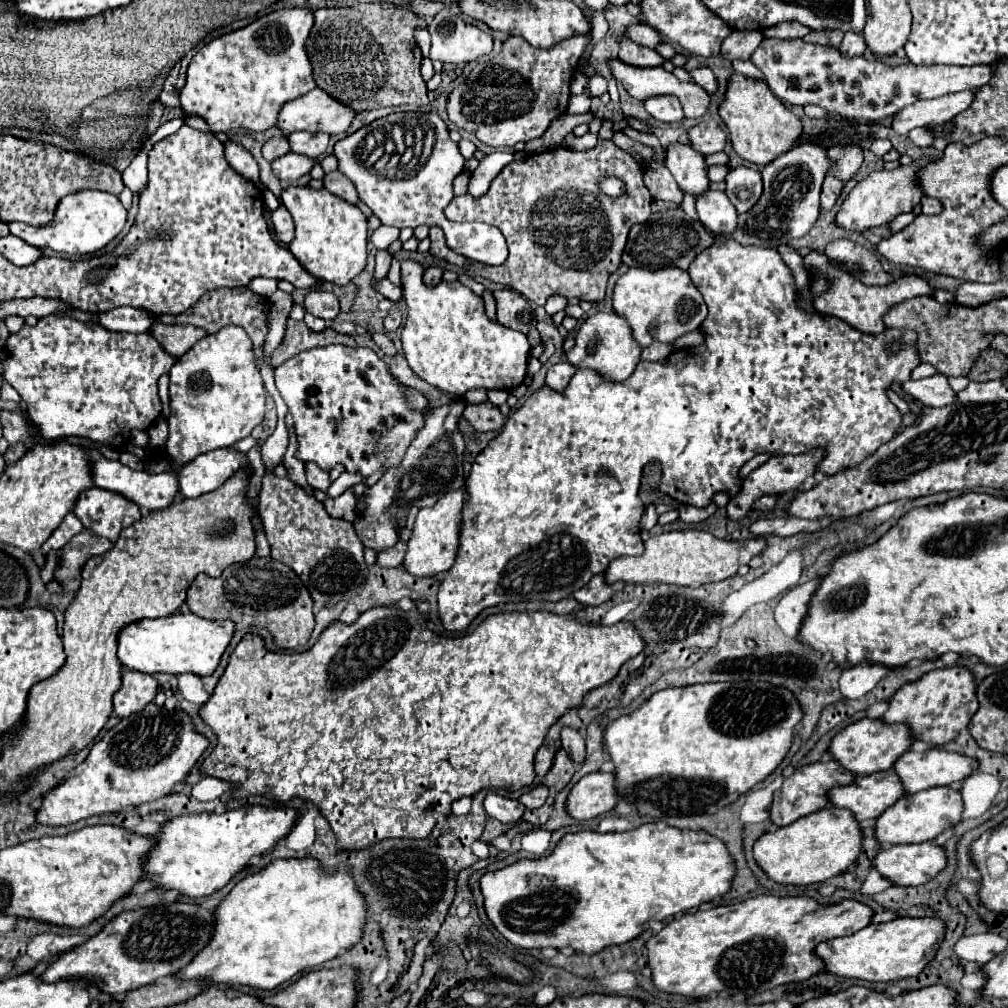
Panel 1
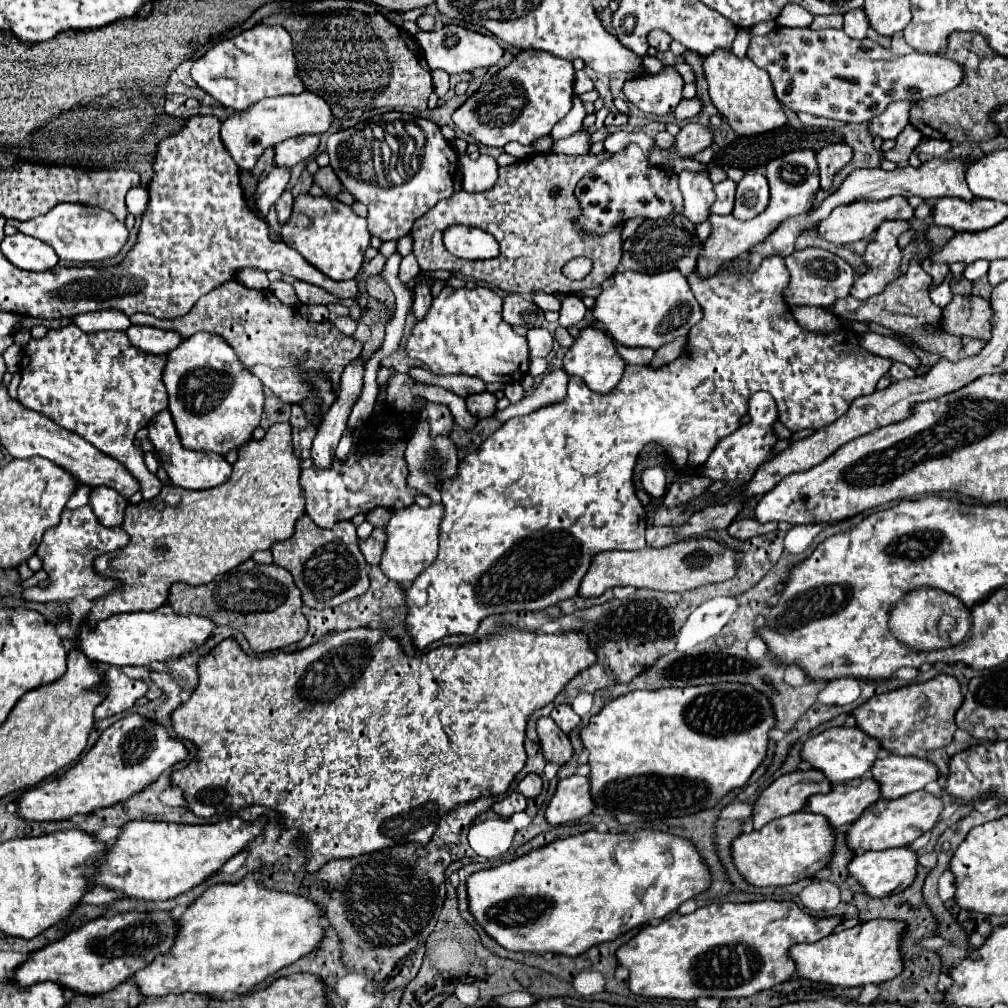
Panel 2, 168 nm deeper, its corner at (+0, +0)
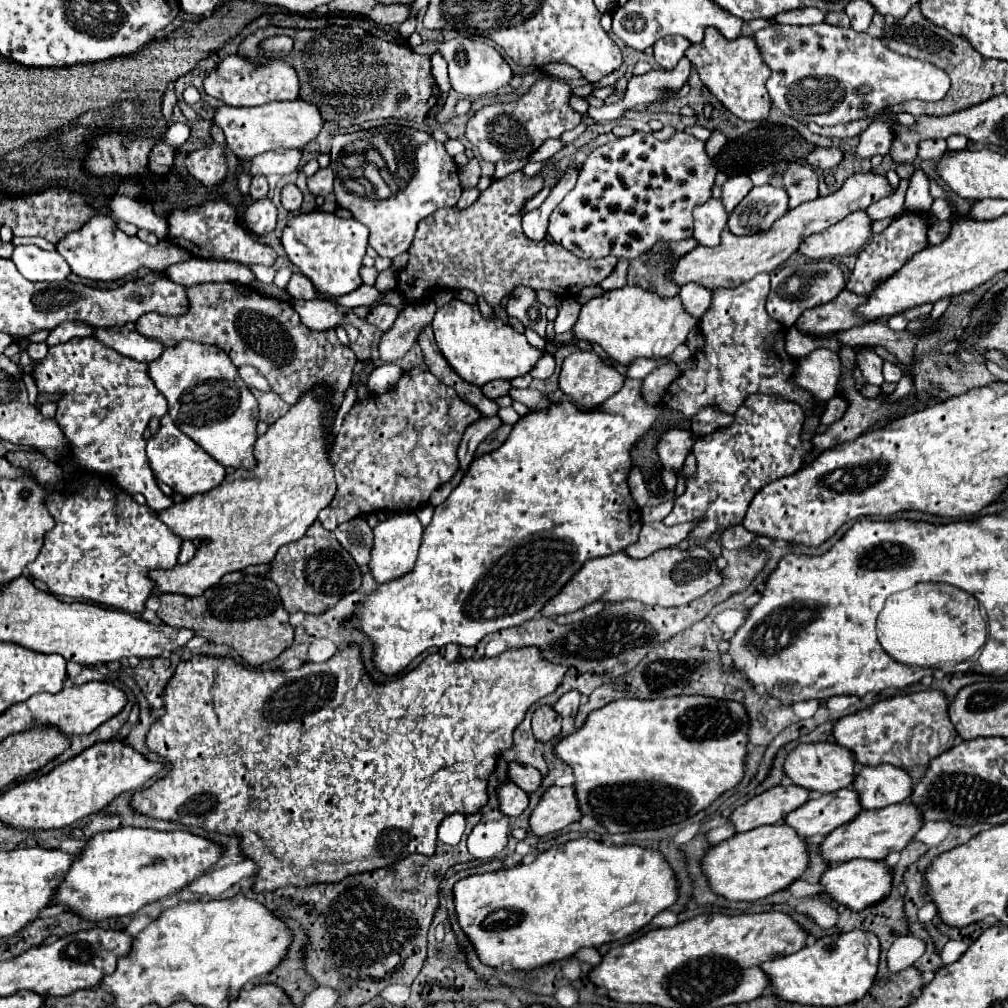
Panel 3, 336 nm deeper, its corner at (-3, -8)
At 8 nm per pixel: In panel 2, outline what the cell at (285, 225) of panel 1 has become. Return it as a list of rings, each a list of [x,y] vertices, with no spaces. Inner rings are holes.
[[[286,190],[286,192],[278,198],[278,202],[274,204],[274,206],[276,206],[276,212],[278,212],[278,222],[280,222],[280,224],[286,224],[286,220],[290,218],[290,214],[292,214],[292,202],[294,202],[294,196]]]

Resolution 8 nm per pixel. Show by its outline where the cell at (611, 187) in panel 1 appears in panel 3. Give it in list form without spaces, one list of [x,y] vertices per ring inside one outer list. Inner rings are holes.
[[[635,132],[595,148],[577,178],[575,188],[555,206],[549,216],[549,236],[581,258],[617,256],[633,260],[649,252],[655,244],[681,242],[693,236],[693,208],[711,198],[717,168],[705,152],[705,142],[687,132],[675,132],[667,142],[659,142],[649,132]]]

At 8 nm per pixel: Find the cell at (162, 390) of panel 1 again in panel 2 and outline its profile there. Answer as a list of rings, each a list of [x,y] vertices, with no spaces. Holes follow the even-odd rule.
[[[162,410],[158,416],[154,416],[154,420],[148,424],[148,438],[152,440],[154,448],[158,450],[158,454],[162,456],[164,462],[164,470],[170,478],[170,484],[184,488],[184,490],[208,490],[208,488],[216,488],[222,486],[230,474],[232,474],[232,466],[226,462],[224,456],[214,454],[214,452],[196,452],[196,450],[188,450],[180,444],[172,416],[169,410]]]

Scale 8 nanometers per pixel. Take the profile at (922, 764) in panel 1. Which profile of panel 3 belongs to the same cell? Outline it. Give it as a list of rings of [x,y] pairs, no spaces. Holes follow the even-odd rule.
[[[881,764],[877,768],[859,768],[851,788],[857,792],[863,810],[885,808],[909,798],[913,780],[901,768]]]

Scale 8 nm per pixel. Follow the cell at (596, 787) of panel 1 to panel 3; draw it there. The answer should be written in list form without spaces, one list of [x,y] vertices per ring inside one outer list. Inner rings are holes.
[[[551,786],[541,796],[539,804],[529,816],[529,828],[535,836],[547,836],[553,832],[563,830],[571,822],[577,822],[581,818],[577,798],[571,786],[559,788]]]

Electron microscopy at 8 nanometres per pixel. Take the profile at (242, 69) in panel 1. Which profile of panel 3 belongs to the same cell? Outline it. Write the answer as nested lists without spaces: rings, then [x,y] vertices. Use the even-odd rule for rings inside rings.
[[[233,54],[225,58],[207,78],[205,78],[205,92],[223,104],[233,107],[255,107],[273,100],[297,100],[299,98],[299,80],[295,70],[281,62],[281,60],[271,60],[269,64],[249,64],[245,58]]]

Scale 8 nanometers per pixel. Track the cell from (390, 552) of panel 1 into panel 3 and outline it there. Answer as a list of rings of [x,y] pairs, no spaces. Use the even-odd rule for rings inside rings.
[[[353,518],[341,526],[335,528],[335,536],[339,540],[339,544],[347,551],[353,560],[359,566],[367,566],[370,560],[371,544],[373,544],[373,532],[369,528],[369,524],[365,522],[365,518]]]

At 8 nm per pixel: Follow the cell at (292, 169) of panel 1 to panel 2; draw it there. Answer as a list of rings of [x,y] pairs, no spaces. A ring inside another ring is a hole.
[[[274,168],[264,182],[258,184],[256,190],[256,204],[258,204],[258,214],[266,216],[268,208],[280,198],[280,194],[286,190],[290,182],[290,168]]]

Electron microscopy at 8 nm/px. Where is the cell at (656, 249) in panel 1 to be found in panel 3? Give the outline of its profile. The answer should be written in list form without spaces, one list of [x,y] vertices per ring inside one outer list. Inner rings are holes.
[[[693,238],[679,242],[673,248],[653,248],[651,252],[635,258],[629,264],[629,274],[627,274],[627,284],[631,286],[641,286],[649,292],[655,292],[663,298],[671,298],[677,296],[679,286],[667,280],[667,270],[671,268],[671,262],[677,260],[679,256],[683,256],[685,252],[693,250],[697,246],[697,242]]]

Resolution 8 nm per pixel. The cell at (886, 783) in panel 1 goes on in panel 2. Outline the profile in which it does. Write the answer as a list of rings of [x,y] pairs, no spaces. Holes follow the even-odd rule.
[[[872,776],[848,780],[834,784],[828,794],[814,794],[808,798],[808,808],[816,814],[828,818],[828,822],[838,828],[850,824],[862,816],[870,804],[880,800],[880,786]]]

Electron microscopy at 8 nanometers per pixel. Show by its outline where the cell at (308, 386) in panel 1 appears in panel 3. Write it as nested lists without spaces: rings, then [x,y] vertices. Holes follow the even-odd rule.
[[[241,366],[237,368],[239,376],[243,378],[243,382],[249,386],[249,388],[255,388],[255,390],[269,390],[269,384],[267,380],[253,368],[253,366]]]

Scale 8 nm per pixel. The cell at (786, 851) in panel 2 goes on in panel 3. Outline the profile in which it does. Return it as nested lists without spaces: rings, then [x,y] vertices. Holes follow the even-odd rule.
[[[779,822],[775,826],[761,826],[735,834],[711,846],[701,858],[701,872],[717,896],[733,902],[753,902],[789,886],[803,874],[807,862],[809,856],[803,838],[799,838],[793,828]]]

